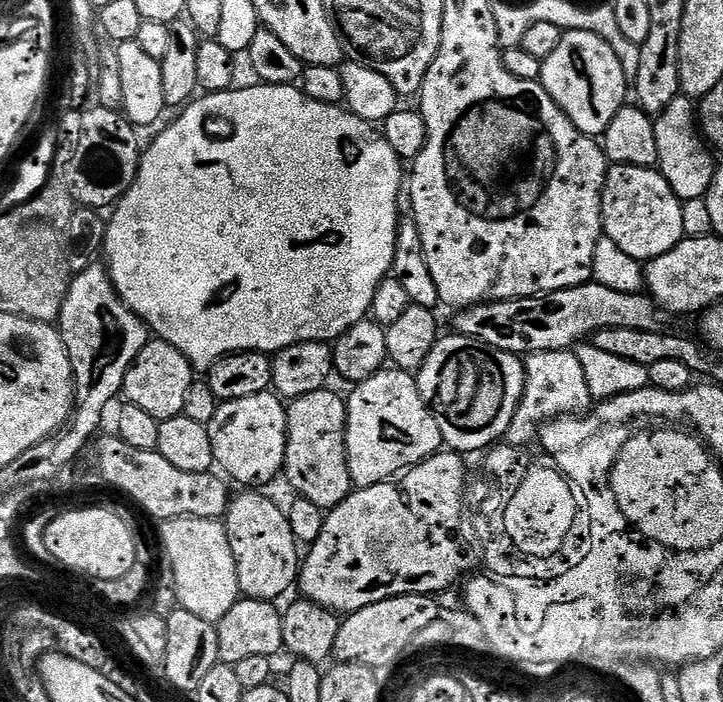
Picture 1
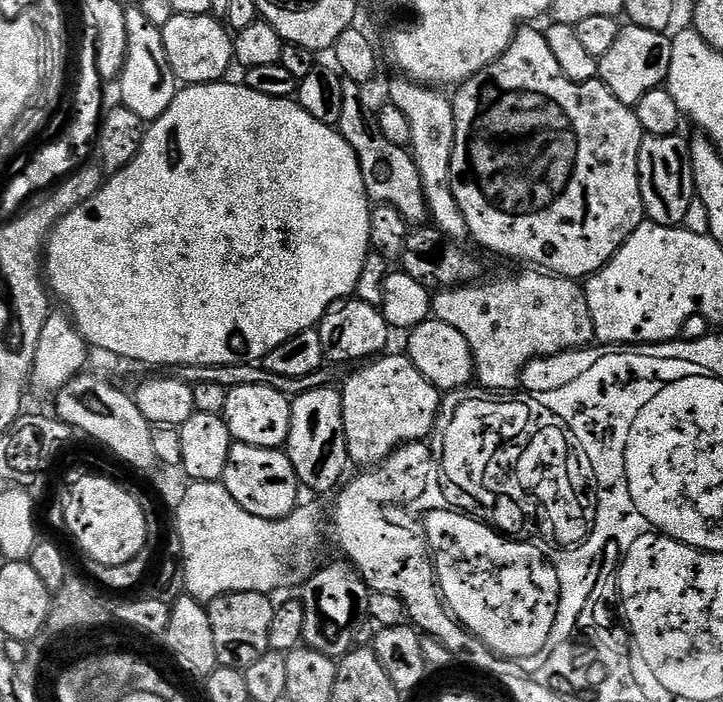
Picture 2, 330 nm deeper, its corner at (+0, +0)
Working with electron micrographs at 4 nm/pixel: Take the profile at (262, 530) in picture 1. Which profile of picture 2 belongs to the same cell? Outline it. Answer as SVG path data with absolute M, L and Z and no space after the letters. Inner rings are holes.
M233 443L224 466L222 483L233 502L246 512L266 520L281 520L298 507L298 481L288 461L287 451Z

